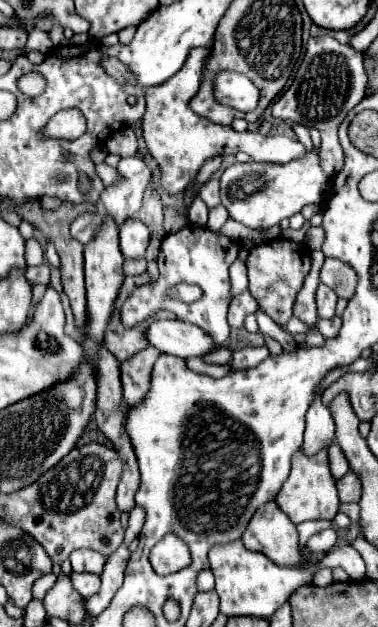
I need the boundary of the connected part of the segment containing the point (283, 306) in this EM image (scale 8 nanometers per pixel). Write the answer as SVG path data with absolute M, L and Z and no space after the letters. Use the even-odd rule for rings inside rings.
M272 239L264 245L254 247L246 259L248 279L250 279L250 293L258 301L260 311L270 315L278 325L288 323L292 317L292 305L296 293L300 291L304 277L310 271L310 249L302 243L294 243L290 239Z

